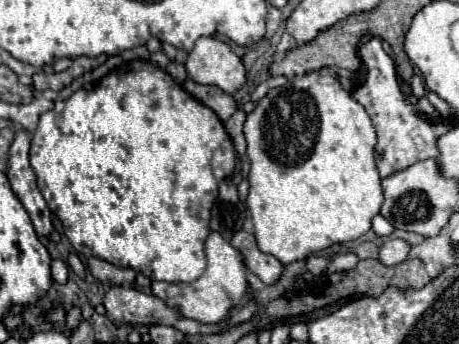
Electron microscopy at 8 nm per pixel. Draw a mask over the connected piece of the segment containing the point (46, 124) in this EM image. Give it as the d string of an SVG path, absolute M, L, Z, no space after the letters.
M142 62L122 64L120 70L110 72L108 76L104 76L96 84L96 88L92 88L90 92L88 90L78 90L64 104L66 106L64 106L62 112L50 110L50 112L44 112L40 116L38 128L36 128L34 138L32 138L30 166L36 172L38 190L42 192L48 208L64 224L64 234L70 240L70 244L74 246L74 250L80 252L86 258L94 256L94 258L106 260L106 262L110 262L118 268L132 268L136 272L142 272L150 280L164 280L164 282L194 282L194 280L198 280L206 270L204 242L210 234L210 228L208 228L210 206L218 196L220 180L228 178L234 172L234 166L236 166L234 144L232 144L230 136L226 134L226 130L224 130L222 122L218 120L218 116L210 108L196 102L182 86L178 86L178 82L172 80L170 74L166 74L164 70L160 70L154 64L142 64Z

